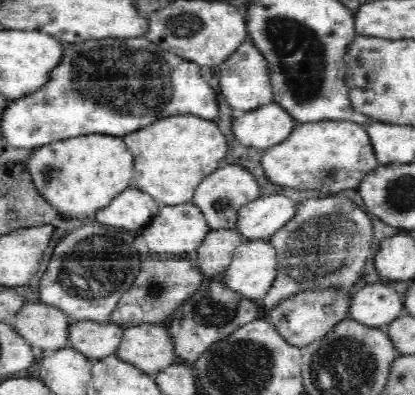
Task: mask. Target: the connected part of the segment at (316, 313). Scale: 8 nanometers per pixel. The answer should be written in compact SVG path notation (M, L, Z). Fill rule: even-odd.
M324 287L324 292L308 292L308 296L291 296L282 300L278 308L272 308L268 314L268 322L285 338L292 346L305 348L309 343L322 338L339 322L348 318L350 301L348 290L332 290L332 287Z

